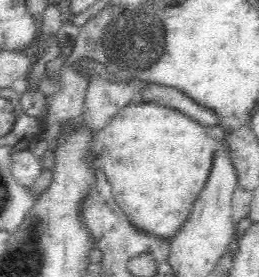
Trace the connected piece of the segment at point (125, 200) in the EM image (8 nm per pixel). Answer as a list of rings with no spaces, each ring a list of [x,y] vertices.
[[[133,102],[111,118],[93,142],[100,152],[101,166],[112,187],[113,197],[131,224],[155,239],[171,240],[177,236],[193,213],[215,164],[218,143],[207,135],[205,126],[178,110]]]

